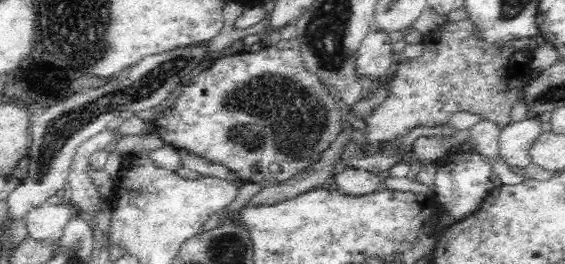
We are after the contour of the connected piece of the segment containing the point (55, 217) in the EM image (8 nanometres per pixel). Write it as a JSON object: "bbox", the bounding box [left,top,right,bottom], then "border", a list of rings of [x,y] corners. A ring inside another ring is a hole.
{"bbox":[25,204,77,240],"border":[[[48,204],[28,210],[25,215],[25,227],[29,237],[36,240],[60,239],[63,237],[68,222],[77,214],[72,205]]]}

